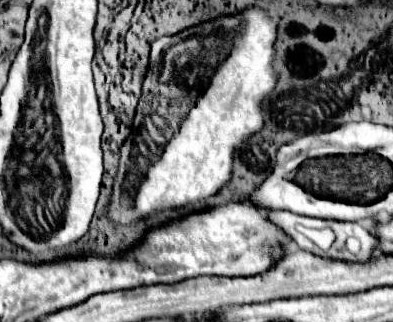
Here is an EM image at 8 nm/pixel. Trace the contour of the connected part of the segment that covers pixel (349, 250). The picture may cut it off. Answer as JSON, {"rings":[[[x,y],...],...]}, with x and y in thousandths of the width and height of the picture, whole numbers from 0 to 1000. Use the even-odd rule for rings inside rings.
{"rings":[[[690,655],[690,686],[710,699],[740,742],[776,780],[832,804],[868,811],[934,811],[954,792],[959,742],[919,693],[873,693],[873,686],[822,686],[807,674],[771,674],[740,655]]]}

